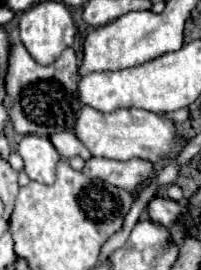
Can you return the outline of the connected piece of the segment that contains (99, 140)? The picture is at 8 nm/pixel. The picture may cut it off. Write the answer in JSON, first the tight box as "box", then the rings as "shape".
{"box":[73,106,181,162],"shape":[[[83,106],[73,126],[73,132],[89,148],[93,156],[103,156],[103,158],[113,158],[113,160],[141,158],[141,160],[157,162],[161,158],[175,156],[181,152],[181,144],[175,134],[173,120],[161,118],[151,112],[133,110],[133,108],[121,108],[109,114],[101,114],[93,110],[91,106]]]}

